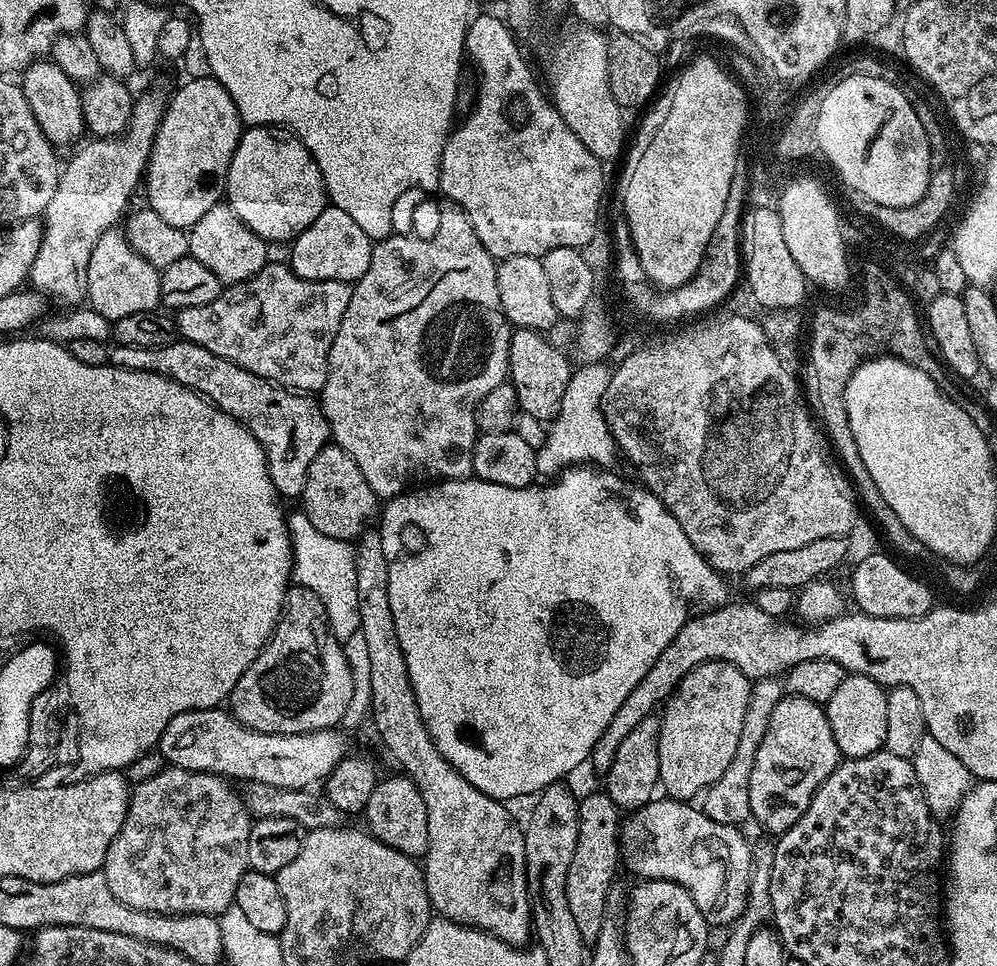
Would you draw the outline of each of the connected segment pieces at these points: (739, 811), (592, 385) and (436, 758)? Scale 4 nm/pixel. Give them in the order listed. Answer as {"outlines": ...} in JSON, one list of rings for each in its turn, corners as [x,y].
{"outlines":[[[[771,676],[762,678],[752,684],[750,698],[746,702],[746,718],[742,722],[742,738],[738,738],[738,750],[734,752],[734,762],[702,793],[702,810],[714,822],[719,824],[734,824],[744,826],[749,823],[752,811],[750,810],[750,770],[754,770],[754,754],[758,754],[758,746],[766,734],[766,726],[770,726],[770,714],[774,714],[774,706],[782,702],[785,695],[783,679]]],[[[600,360],[583,363],[573,371],[566,393],[563,394],[562,407],[547,427],[547,440],[536,451],[535,466],[539,477],[555,478],[572,467],[606,466],[610,460],[617,459],[618,449],[613,436],[608,432],[603,412],[606,389],[610,386],[611,377],[612,368]]],[[[365,530],[355,541],[354,549],[359,632],[366,637],[366,647],[370,654],[370,724],[376,727],[385,750],[404,767],[401,768],[403,775],[409,776],[416,783],[416,789],[422,794],[422,802],[426,802],[428,853],[422,857],[422,871],[433,913],[455,924],[464,924],[467,928],[481,928],[507,944],[527,945],[534,929],[531,925],[532,897],[528,894],[523,827],[519,823],[516,825],[515,818],[504,809],[507,807],[501,801],[482,794],[482,790],[466,782],[460,771],[446,762],[446,758],[442,758],[438,746],[434,746],[416,705],[410,674],[406,670],[406,658],[398,642],[398,629],[394,626],[394,614],[390,610],[390,566],[386,566],[386,550],[382,550],[379,531]]]]}

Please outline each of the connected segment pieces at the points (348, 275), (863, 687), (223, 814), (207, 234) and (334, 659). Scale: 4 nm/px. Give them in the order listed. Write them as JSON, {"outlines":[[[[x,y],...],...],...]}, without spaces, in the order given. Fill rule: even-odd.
{"outlines":[[[[326,206],[322,214],[318,214],[318,218],[314,218],[314,222],[310,222],[310,226],[291,241],[290,247],[290,267],[303,280],[341,280],[352,284],[366,274],[370,241],[362,230],[358,230],[354,218],[350,218],[346,210]]],[[[845,675],[842,686],[826,706],[834,742],[838,742],[841,757],[857,760],[881,751],[887,742],[887,696],[885,685],[874,682],[869,676]]],[[[171,766],[165,767],[163,772],[154,774],[154,778],[150,778],[150,782],[135,785],[128,798],[124,825],[114,838],[114,842],[110,842],[110,850],[106,854],[102,869],[110,891],[114,893],[114,898],[118,898],[118,902],[126,902],[126,906],[130,906],[134,910],[156,912],[159,916],[185,916],[187,912],[193,912],[194,914],[219,917],[221,912],[225,912],[231,904],[235,904],[238,882],[242,882],[244,873],[249,871],[248,847],[250,846],[250,830],[254,823],[254,817],[248,811],[245,797],[241,793],[239,796],[231,787],[235,788],[225,777],[216,776],[213,772],[191,772],[189,768]]],[[[227,202],[210,206],[194,226],[187,229],[188,255],[194,257],[202,266],[206,266],[214,274],[218,274],[221,285],[240,284],[244,280],[254,278],[258,270],[268,263],[268,244],[234,210]]],[[[299,586],[289,587],[284,595],[284,611],[276,629],[264,644],[264,649],[250,662],[248,669],[238,678],[230,697],[230,711],[240,724],[266,734],[302,734],[323,728],[335,728],[343,721],[354,694],[354,678],[344,657],[341,641],[336,640],[328,625],[326,610],[314,591]]]]}

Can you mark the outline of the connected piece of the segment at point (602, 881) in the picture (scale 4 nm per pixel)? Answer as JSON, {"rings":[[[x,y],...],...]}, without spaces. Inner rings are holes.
{"rings":[[[607,791],[592,792],[578,804],[578,846],[574,846],[574,859],[570,862],[570,871],[566,874],[566,902],[570,902],[570,911],[574,923],[578,925],[585,942],[594,942],[602,934],[602,922],[609,915],[608,895],[612,892],[612,883],[616,880],[616,867],[622,864],[622,809],[608,797]]]}

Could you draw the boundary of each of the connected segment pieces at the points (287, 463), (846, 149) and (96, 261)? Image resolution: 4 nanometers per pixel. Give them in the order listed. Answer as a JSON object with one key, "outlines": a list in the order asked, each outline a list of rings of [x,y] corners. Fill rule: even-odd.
{"outlines":[[[[179,338],[173,344],[157,348],[116,344],[110,352],[110,363],[114,368],[165,376],[217,404],[254,434],[268,459],[268,473],[277,493],[284,498],[303,497],[310,462],[314,462],[318,450],[330,440],[328,420],[311,395],[281,388],[271,380],[258,378],[258,374],[250,374],[250,370],[242,370],[234,362],[226,362],[226,358],[210,354],[210,350],[194,342]]],[[[840,76],[837,84],[818,100],[815,115],[814,140],[832,163],[834,171],[848,188],[865,196],[868,204],[909,208],[926,194],[930,186],[933,166],[931,146],[926,130],[922,128],[915,113],[910,96],[900,89],[899,83],[892,83],[882,77]]],[[[123,231],[107,232],[102,234],[102,238],[98,238],[98,246],[94,246],[94,254],[90,254],[86,300],[93,310],[111,322],[126,318],[130,314],[159,309],[160,272],[134,251]]]]}

